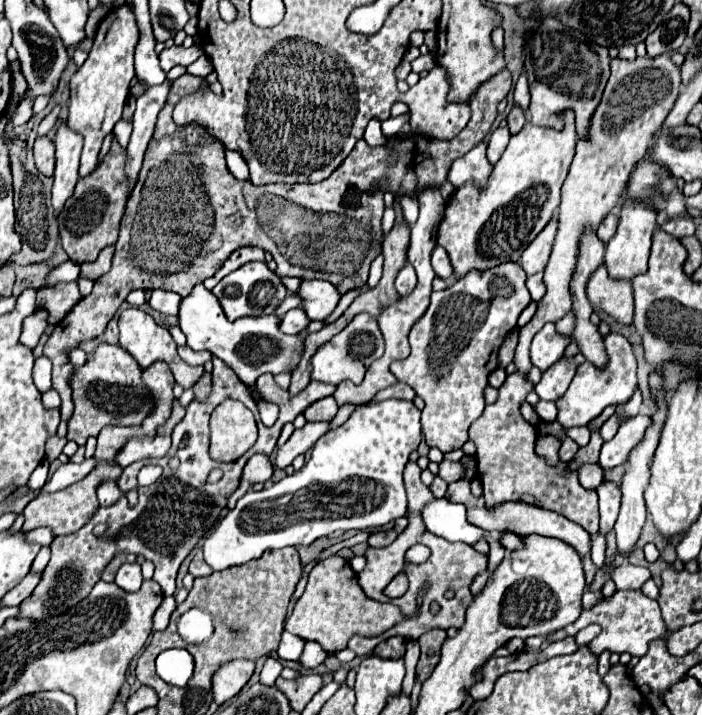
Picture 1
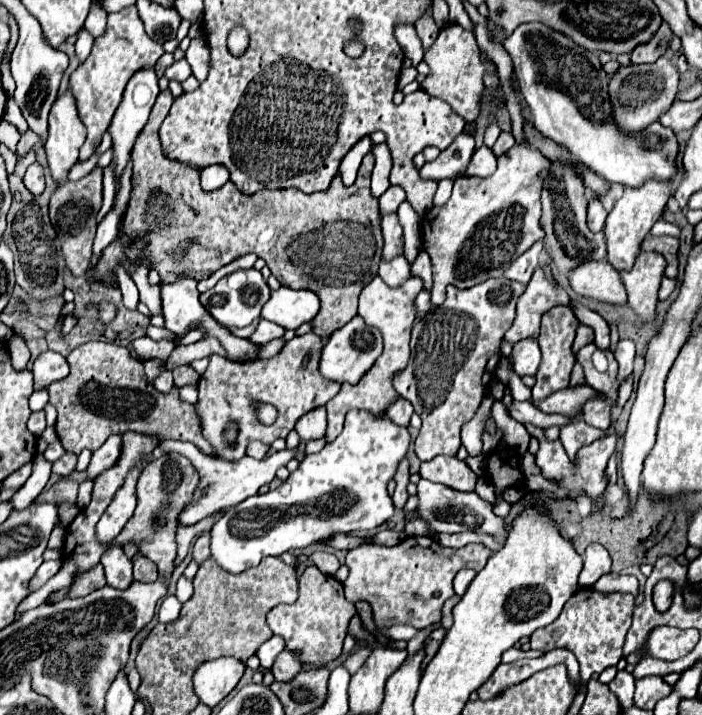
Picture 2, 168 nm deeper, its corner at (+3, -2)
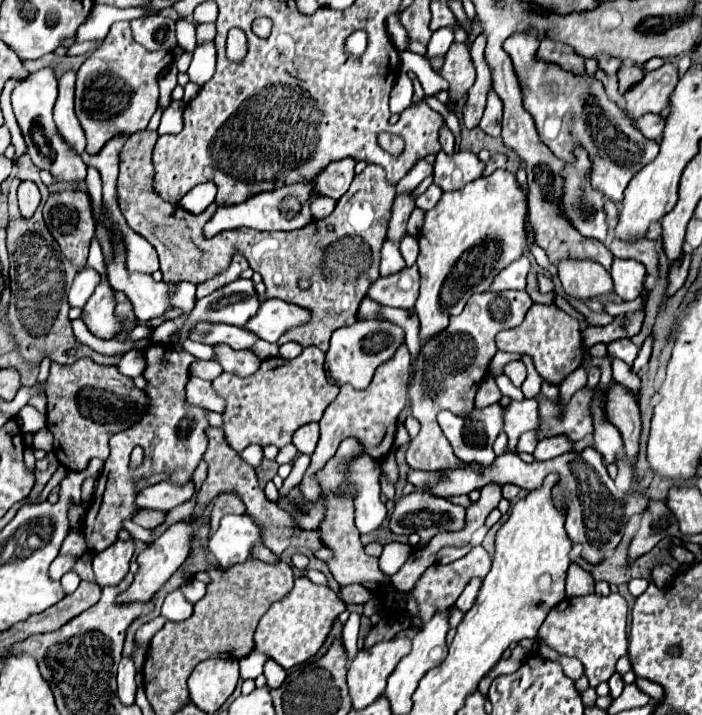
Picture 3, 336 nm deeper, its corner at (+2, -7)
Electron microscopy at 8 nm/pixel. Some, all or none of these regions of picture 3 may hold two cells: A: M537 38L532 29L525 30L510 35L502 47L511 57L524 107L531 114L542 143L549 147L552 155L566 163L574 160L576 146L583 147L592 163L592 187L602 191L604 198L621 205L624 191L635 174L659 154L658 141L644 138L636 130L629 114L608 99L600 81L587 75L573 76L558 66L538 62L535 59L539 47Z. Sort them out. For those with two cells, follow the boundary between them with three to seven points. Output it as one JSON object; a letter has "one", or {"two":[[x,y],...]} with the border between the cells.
{"A":"one"}

